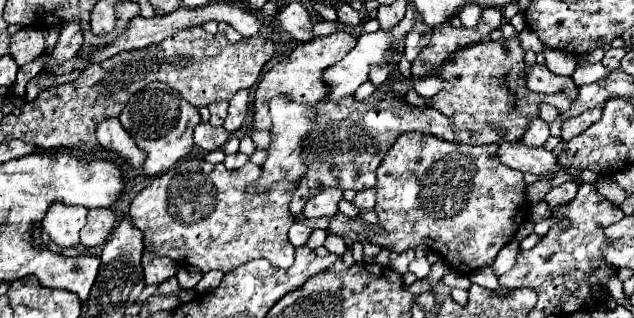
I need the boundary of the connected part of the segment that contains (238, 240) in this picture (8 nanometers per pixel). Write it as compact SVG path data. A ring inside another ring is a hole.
M185 159L177 167L169 169L161 177L155 179L149 187L145 187L139 197L131 201L131 217L135 227L145 233L145 247L161 257L171 257L175 263L187 263L197 267L203 273L219 269L223 273L253 261L267 259L271 267L287 269L293 265L293 245L287 239L287 231L293 225L293 215L289 211L291 197L295 193L293 183L281 181L275 183L269 191L251 195L245 187L257 181L261 175L261 167L247 163L237 171L225 169L225 165L213 165L205 159Z

